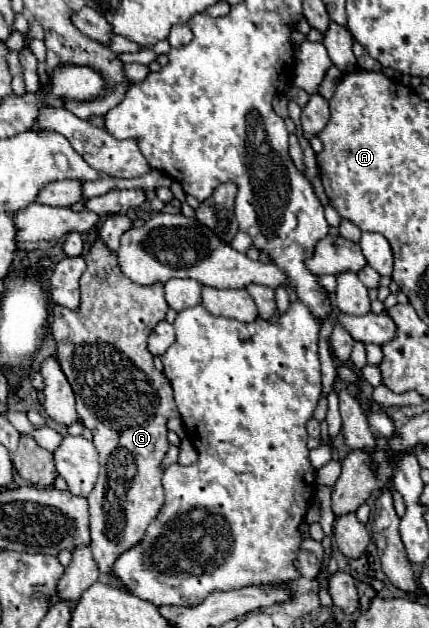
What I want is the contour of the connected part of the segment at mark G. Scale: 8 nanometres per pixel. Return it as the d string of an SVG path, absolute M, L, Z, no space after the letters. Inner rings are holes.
M96 238L86 256L86 270L80 278L80 294L82 300L78 310L54 308L52 334L56 338L60 366L76 394L78 416L82 424L92 430L94 446L100 454L100 476L88 496L90 538L92 554L100 572L110 574L114 560L142 540L148 524L158 516L164 504L162 460L170 446L166 440L166 422L178 416L178 408L168 378L154 368L152 354L148 352L148 336L152 328L164 320L168 304L164 300L164 284L132 284L132 280L120 272L116 252L112 252L102 238Z

